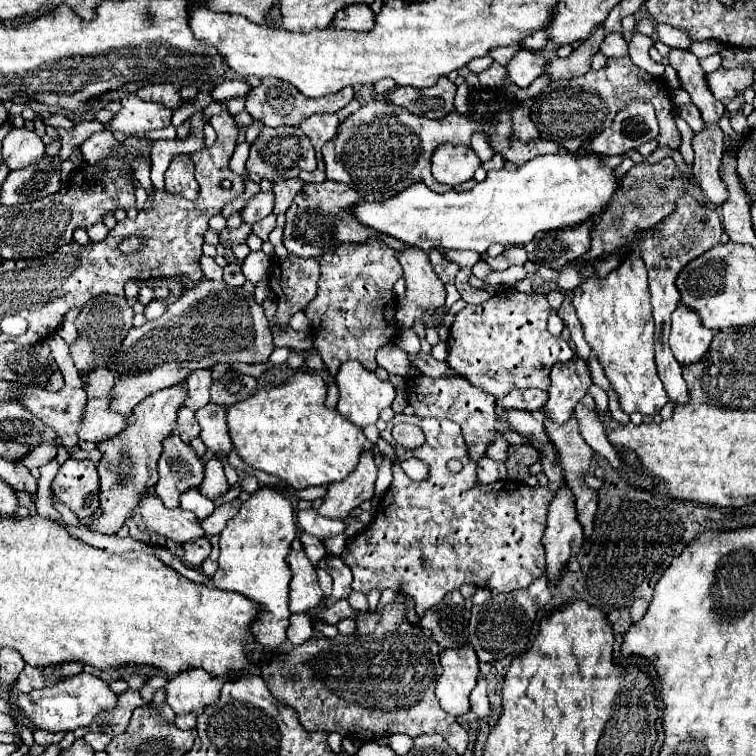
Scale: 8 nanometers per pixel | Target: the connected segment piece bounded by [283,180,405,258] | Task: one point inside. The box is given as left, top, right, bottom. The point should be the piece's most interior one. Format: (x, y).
(318, 220)

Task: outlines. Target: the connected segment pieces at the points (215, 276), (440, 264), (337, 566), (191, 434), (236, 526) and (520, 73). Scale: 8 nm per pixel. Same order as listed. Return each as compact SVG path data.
M203 256L201 258L201 272L209 278L209 280L221 280L221 274L223 274L223 270L215 264L215 260L213 258L209 258L209 256Z
M431 250L431 266L435 268L435 272L437 272L437 276L441 278L443 284L455 282L457 272L461 270L461 266L457 262L451 262L445 256L441 256L439 250Z
M327 556L325 560L321 560L325 570L331 574L333 578L333 594L327 600L327 604L335 604L341 598L347 598L351 594L351 570L349 566L339 558L339 556Z
M181 408L177 412L177 428L175 428L175 434L185 440L185 442L191 442L193 438L197 438L199 434L199 424L195 420L195 412L191 412L189 408Z
M261 486L251 494L247 502L241 504L239 514L229 520L227 528L219 536L219 570L213 574L213 586L219 590L239 592L259 604L261 614L253 622L251 630L257 638L257 648L253 660L261 662L259 650L275 652L285 640L285 630L289 626L289 580L291 570L285 562L291 552L291 542L297 536L297 512L291 500L275 488Z
M521 48L515 58L509 62L507 70L515 86L527 88L535 78L545 74L545 68L549 66L549 58L543 56L541 52L531 52Z

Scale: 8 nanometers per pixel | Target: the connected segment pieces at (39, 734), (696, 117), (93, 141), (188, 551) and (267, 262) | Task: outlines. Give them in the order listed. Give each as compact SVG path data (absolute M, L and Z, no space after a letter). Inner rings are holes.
M35 730L35 744L41 744L41 746L49 746L49 744L57 744L65 738L65 732L45 732L45 730Z
M687 104L679 107L679 114L683 118L693 132L700 132L704 128L703 120L700 111L693 106L693 104Z
M105 130L105 132L97 132L97 134L93 134L89 140L85 140L83 142L83 146L81 146L81 152L83 152L83 158L89 162L89 164L93 164L93 166L97 166L103 158L107 158L111 152L123 152L123 146L113 138L113 134L109 132L109 130Z
M203 536L201 540L195 540L195 542L183 544L183 548L185 548L185 562L193 564L193 566L199 566L211 554L211 542L207 536Z
M251 252L243 264L241 264L241 272L245 274L245 278L251 282L251 284L257 284L259 280L263 278L269 278L271 276L271 270L273 270L273 258L267 256L265 252Z

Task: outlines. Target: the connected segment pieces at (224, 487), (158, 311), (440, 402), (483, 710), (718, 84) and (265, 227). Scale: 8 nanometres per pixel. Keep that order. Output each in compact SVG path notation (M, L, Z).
M213 456L213 458L209 458L205 462L205 478L203 478L199 490L207 498L215 498L215 496L219 496L219 494L229 490L227 478L223 474L223 462L217 456Z
M153 300L153 302L149 302L149 304L145 306L145 310L143 310L143 314L145 314L147 320L153 320L153 318L161 316L163 312L165 312L165 304L163 304L161 300Z
M455 374L451 378L427 378L427 376L415 376L407 380L407 394L409 404L415 408L415 414L419 418L447 418L461 426L461 434L465 438L465 444L469 448L469 456L473 460L479 460L485 454L487 444L493 440L497 430L497 416L495 416L495 400L493 396L481 392L481 388L469 384L465 376Z
M481 682L475 686L475 690L471 692L471 712L477 718L485 718L489 714L489 700L487 700L487 690L485 686L481 686Z
M733 68L733 70L715 70L707 76L709 88L717 100L733 100L755 84L753 68Z
M269 214L267 218L263 218L261 222L257 222L253 226L253 234L257 234L263 242L269 238L269 232L275 228L275 214Z

